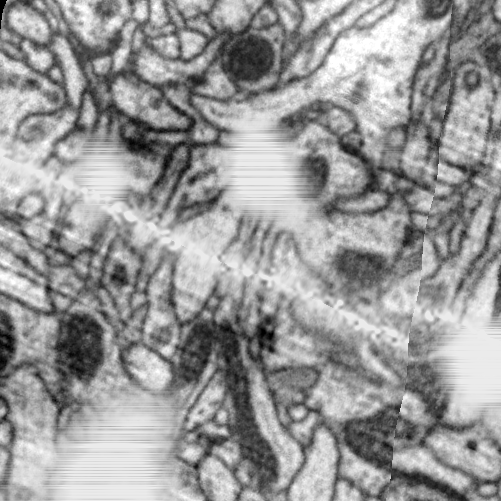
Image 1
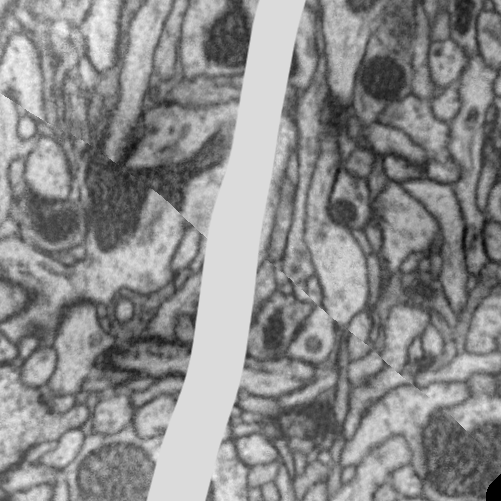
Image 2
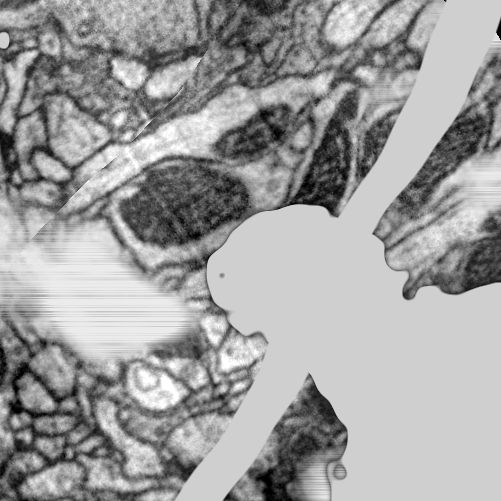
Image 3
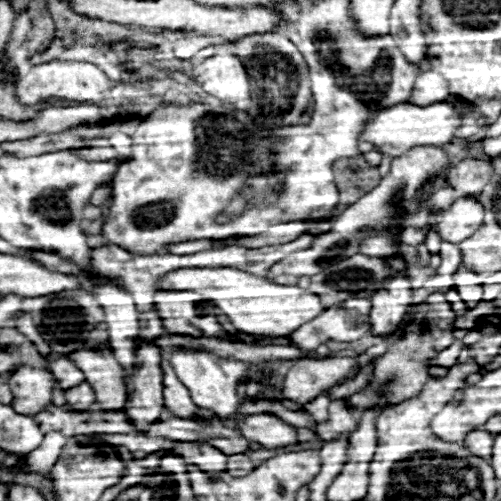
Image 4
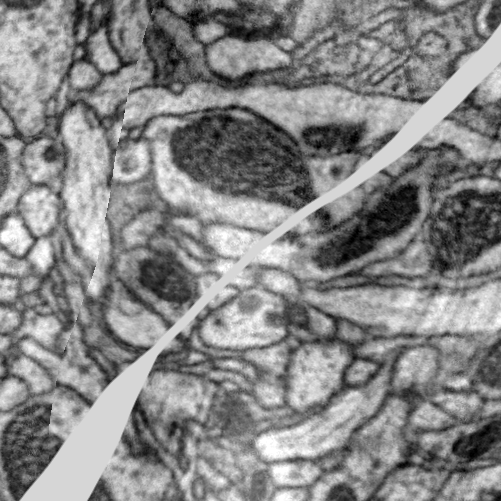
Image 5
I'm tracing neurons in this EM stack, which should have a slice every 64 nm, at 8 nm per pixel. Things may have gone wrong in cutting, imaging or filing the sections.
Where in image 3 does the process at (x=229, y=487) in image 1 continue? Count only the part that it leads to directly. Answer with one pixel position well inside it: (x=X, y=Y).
(x=51, y=363)

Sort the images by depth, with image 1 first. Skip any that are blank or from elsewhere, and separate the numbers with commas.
1, 4, 2, 5, 3

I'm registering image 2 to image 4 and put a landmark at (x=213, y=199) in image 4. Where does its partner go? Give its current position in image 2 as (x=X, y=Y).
(x=195, y=196)

